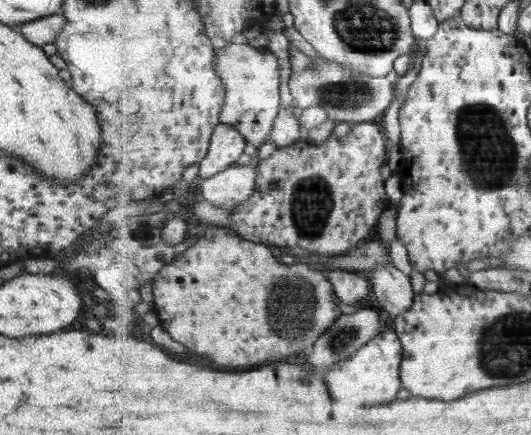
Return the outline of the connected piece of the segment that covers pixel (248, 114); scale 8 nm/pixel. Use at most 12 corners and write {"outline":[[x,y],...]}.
{"outline":[[216,48],[227,90],[220,122],[256,148],[283,110],[283,58]]}

